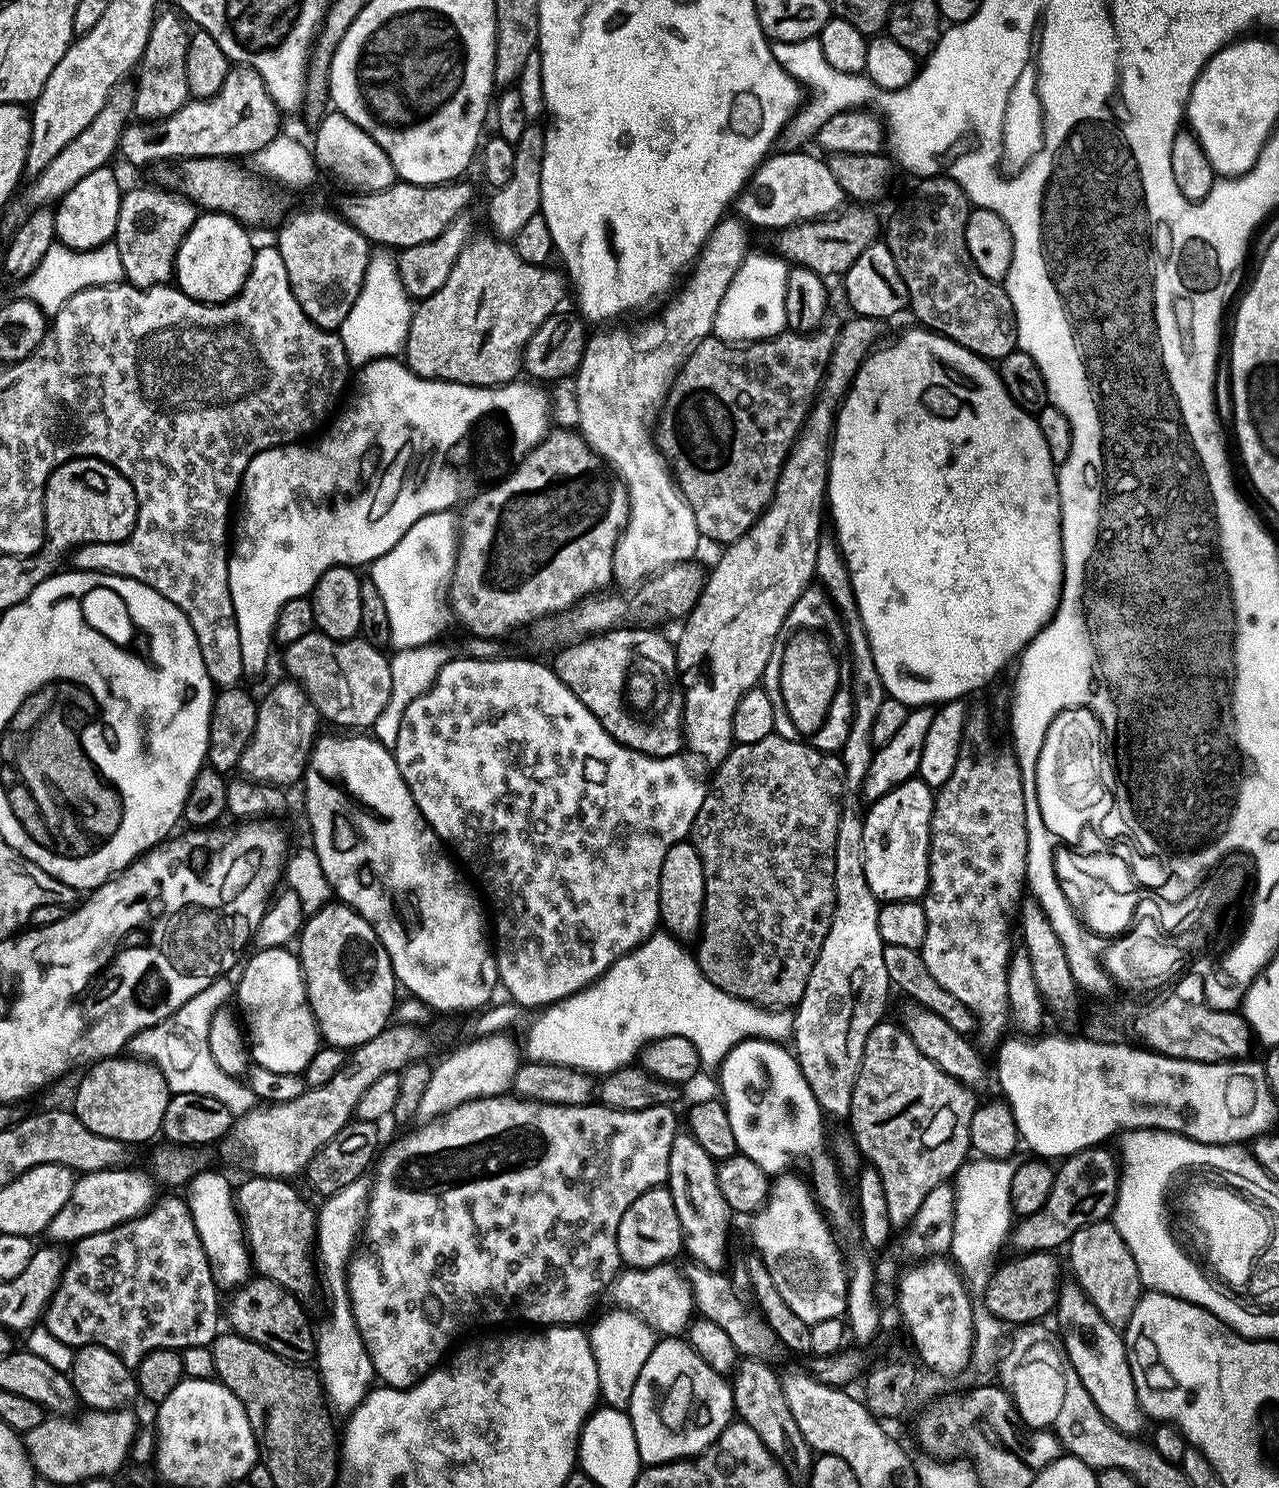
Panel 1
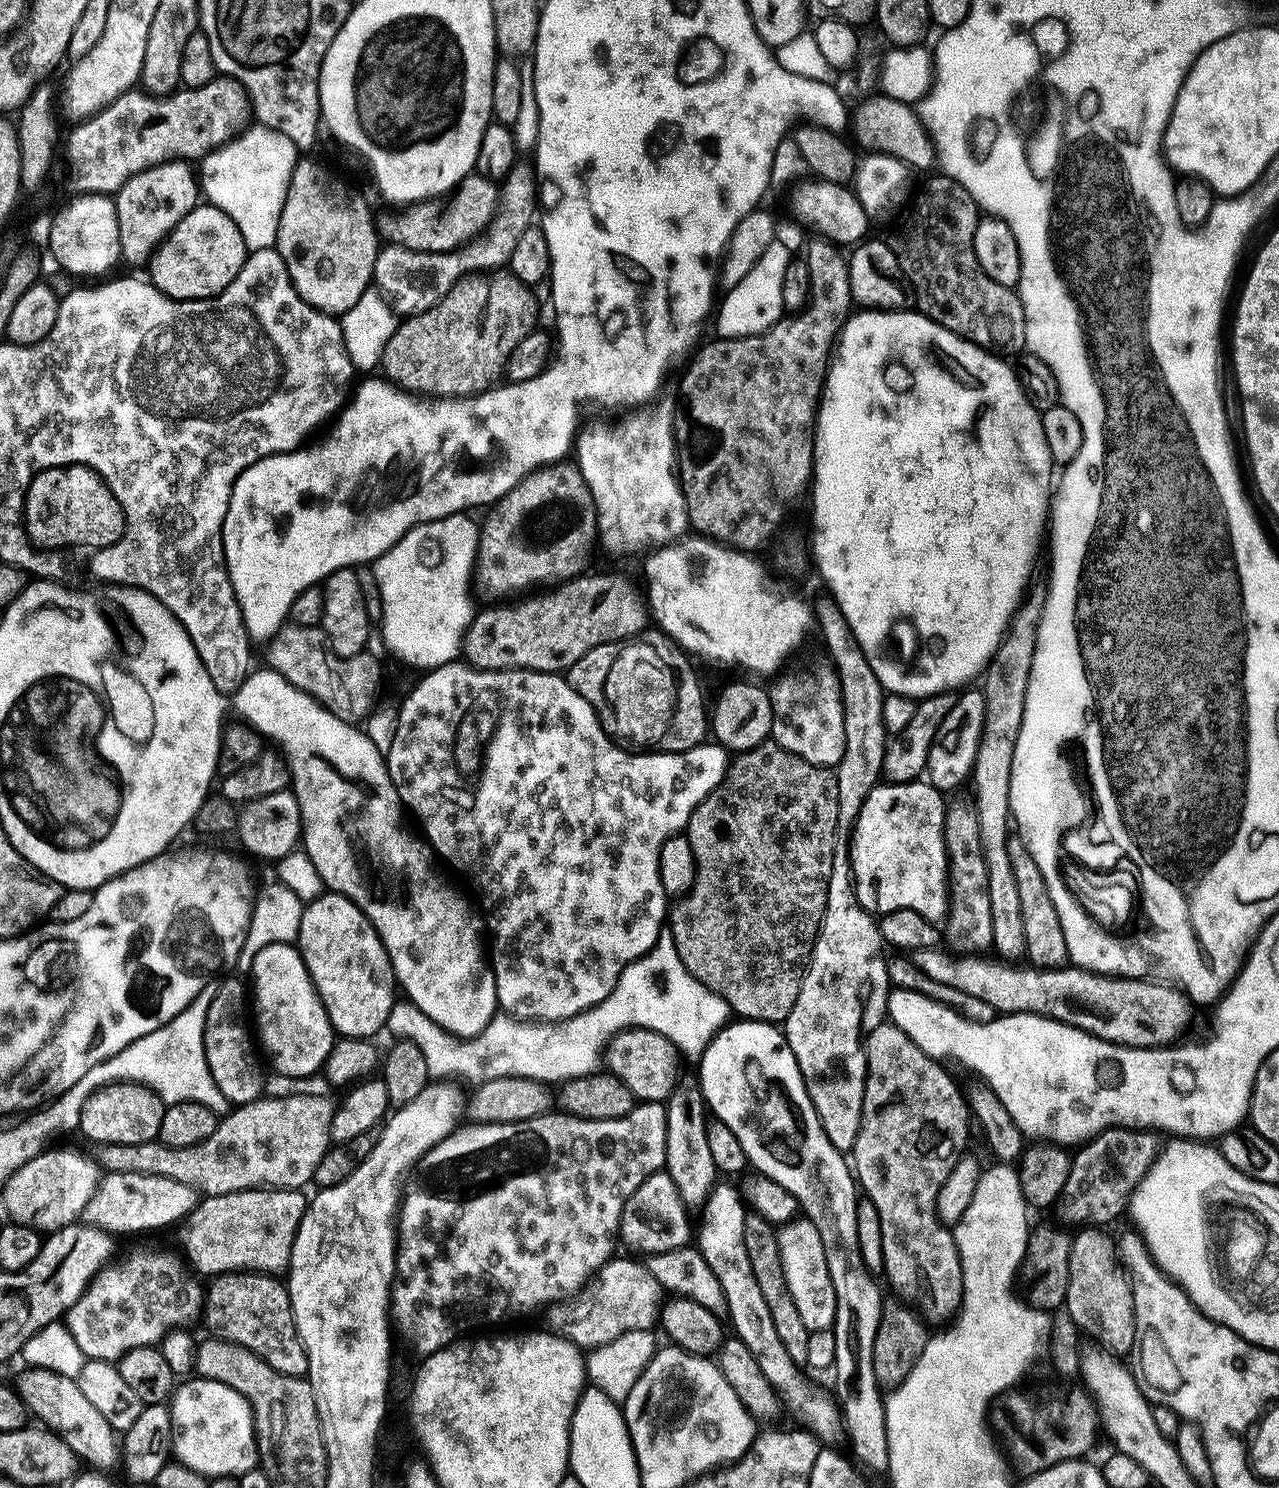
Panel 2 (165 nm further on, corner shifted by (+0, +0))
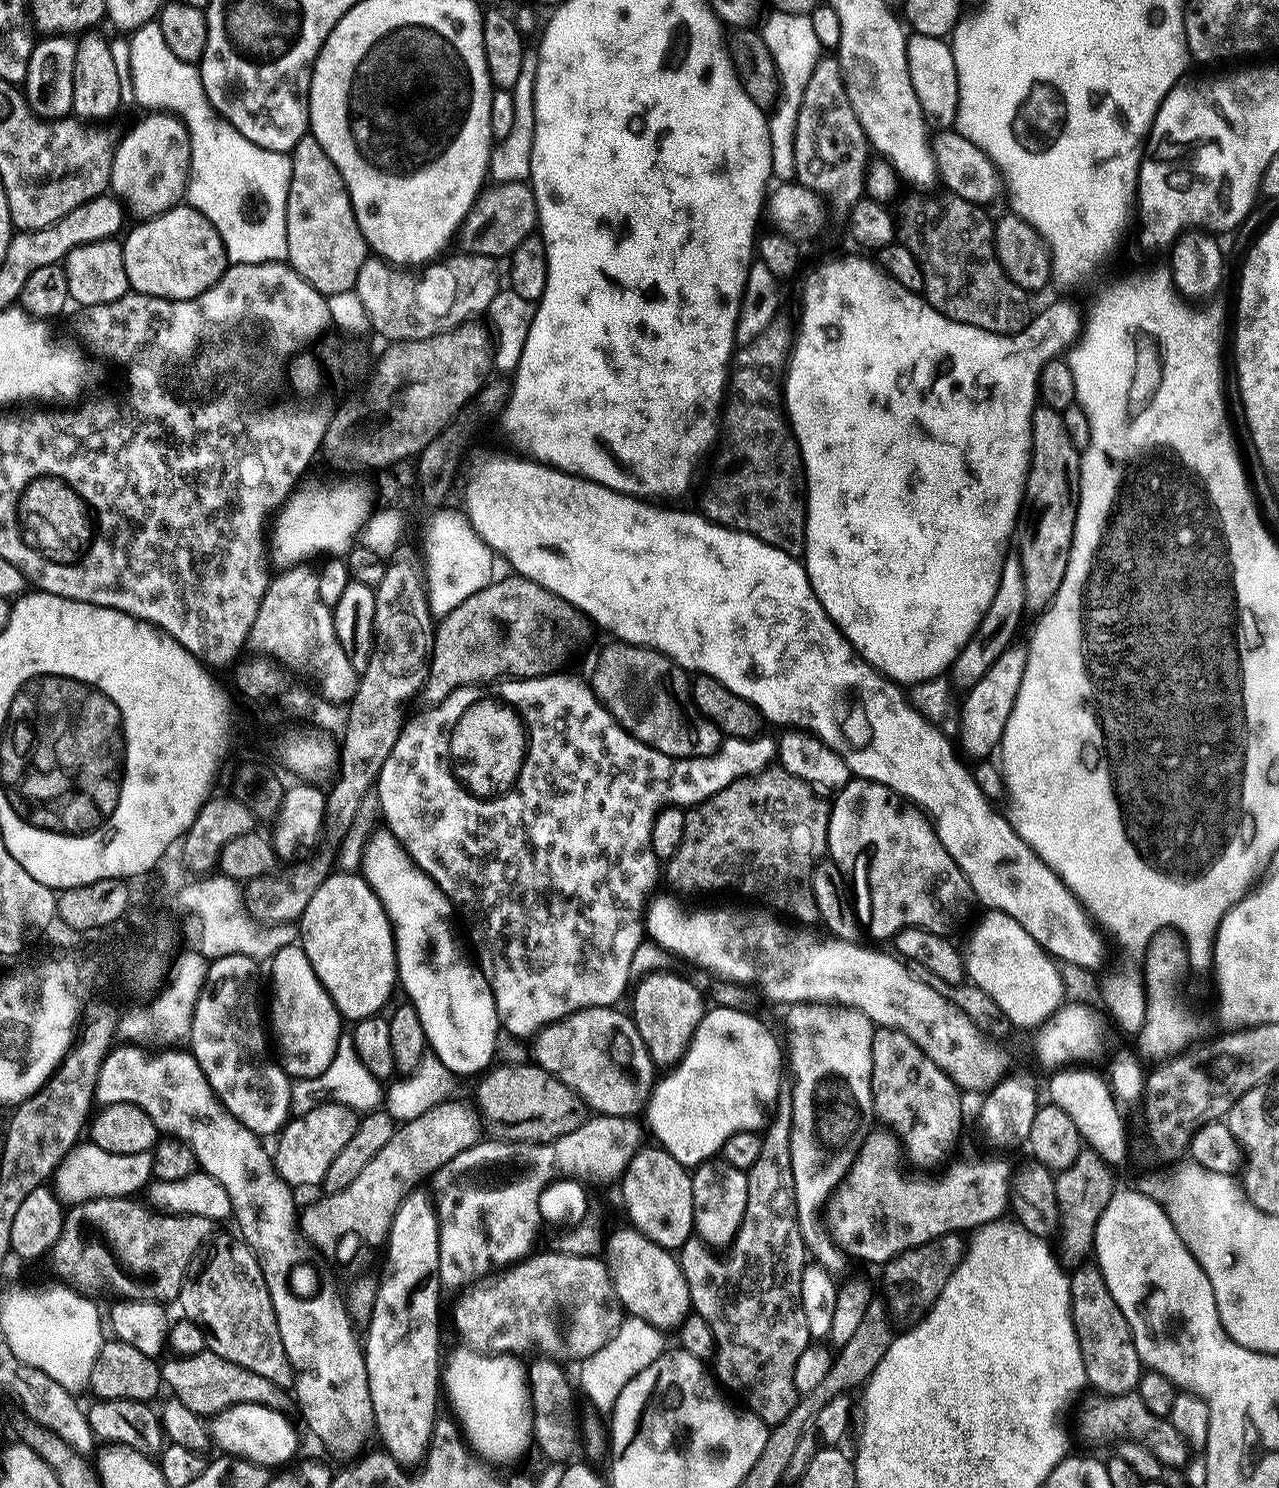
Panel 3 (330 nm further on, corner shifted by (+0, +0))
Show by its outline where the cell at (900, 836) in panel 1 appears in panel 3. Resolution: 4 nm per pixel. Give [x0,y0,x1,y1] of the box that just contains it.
[828,779,974,941]

